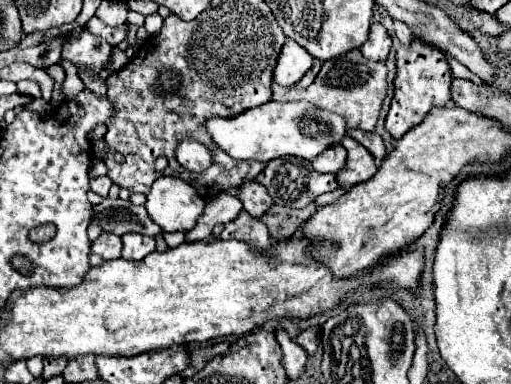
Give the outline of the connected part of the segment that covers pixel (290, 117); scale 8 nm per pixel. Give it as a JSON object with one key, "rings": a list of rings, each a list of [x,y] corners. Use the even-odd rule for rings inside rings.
{"rings":[[[269,101],[261,107],[253,107],[229,119],[211,117],[205,121],[205,129],[209,131],[217,147],[221,147],[233,159],[245,159],[245,161],[255,159],[263,163],[283,155],[295,155],[311,161],[321,151],[325,151],[325,147],[339,143],[347,131],[345,119],[341,115],[317,109],[305,101],[297,103]]]}

